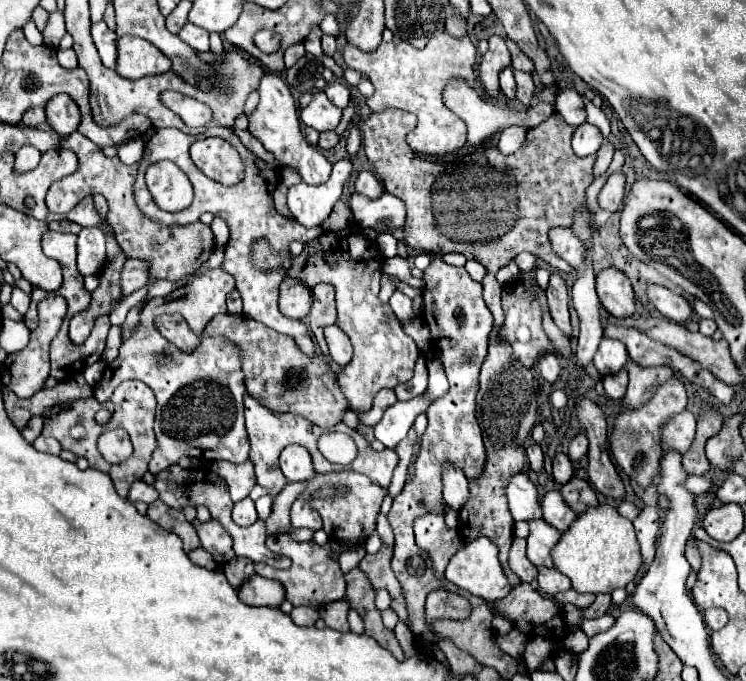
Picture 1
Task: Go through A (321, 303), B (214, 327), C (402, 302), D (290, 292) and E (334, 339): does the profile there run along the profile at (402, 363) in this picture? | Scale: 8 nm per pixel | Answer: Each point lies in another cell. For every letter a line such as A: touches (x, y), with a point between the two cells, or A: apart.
A: touches (335, 296)
B: touches (341, 390)
C: touches (393, 312)
D: touches (300, 280)
E: touches (350, 342)

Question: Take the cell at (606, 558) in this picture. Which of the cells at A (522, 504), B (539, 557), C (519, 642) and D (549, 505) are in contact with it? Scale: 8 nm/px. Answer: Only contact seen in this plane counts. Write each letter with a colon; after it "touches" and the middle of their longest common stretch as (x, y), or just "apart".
A: apart
B: touches (552, 549)
C: apart
D: touches (570, 523)

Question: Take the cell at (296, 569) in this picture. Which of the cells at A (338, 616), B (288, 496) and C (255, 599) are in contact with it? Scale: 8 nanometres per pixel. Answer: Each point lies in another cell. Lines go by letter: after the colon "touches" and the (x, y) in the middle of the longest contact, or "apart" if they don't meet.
A: touches (332, 602)
B: touches (276, 534)
C: touches (274, 580)

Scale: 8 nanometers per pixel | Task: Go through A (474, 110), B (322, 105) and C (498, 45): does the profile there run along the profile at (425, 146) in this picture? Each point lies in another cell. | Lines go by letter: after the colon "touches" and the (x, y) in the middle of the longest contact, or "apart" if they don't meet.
A: touches (453, 110)
B: apart
C: touches (476, 72)

